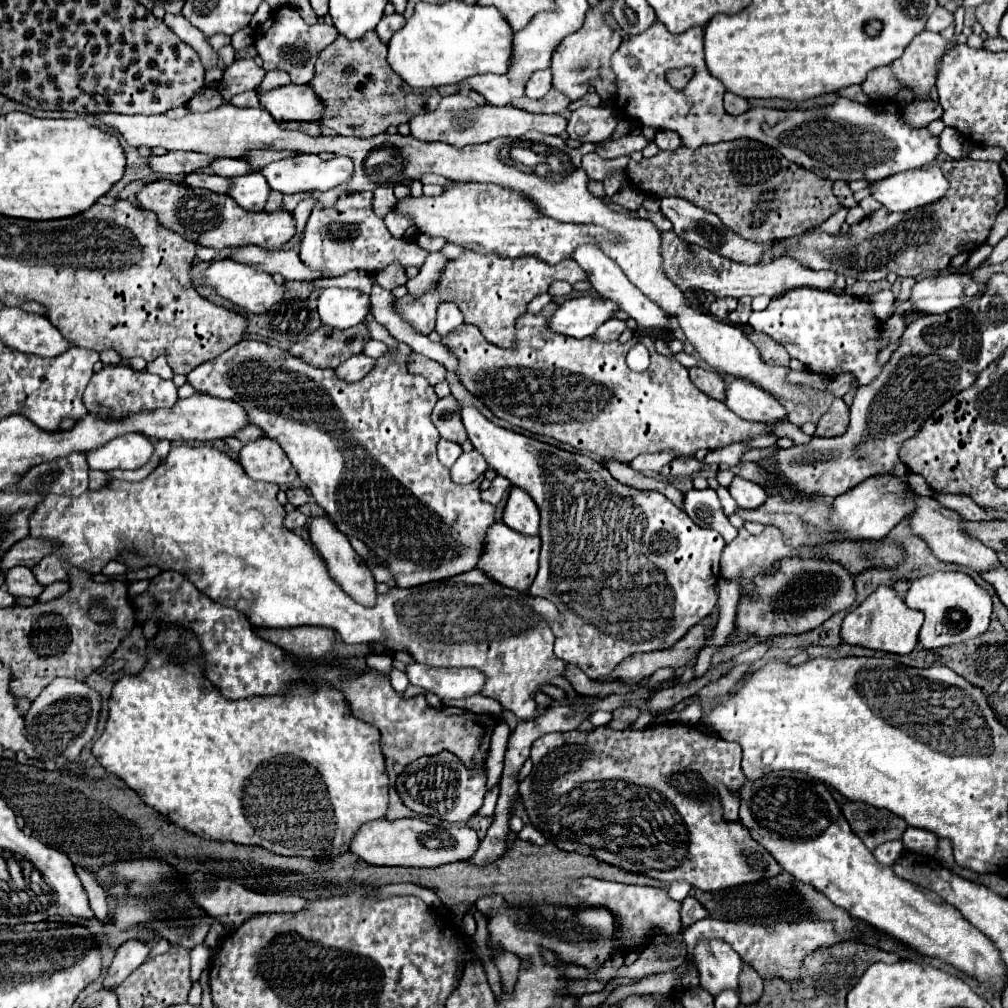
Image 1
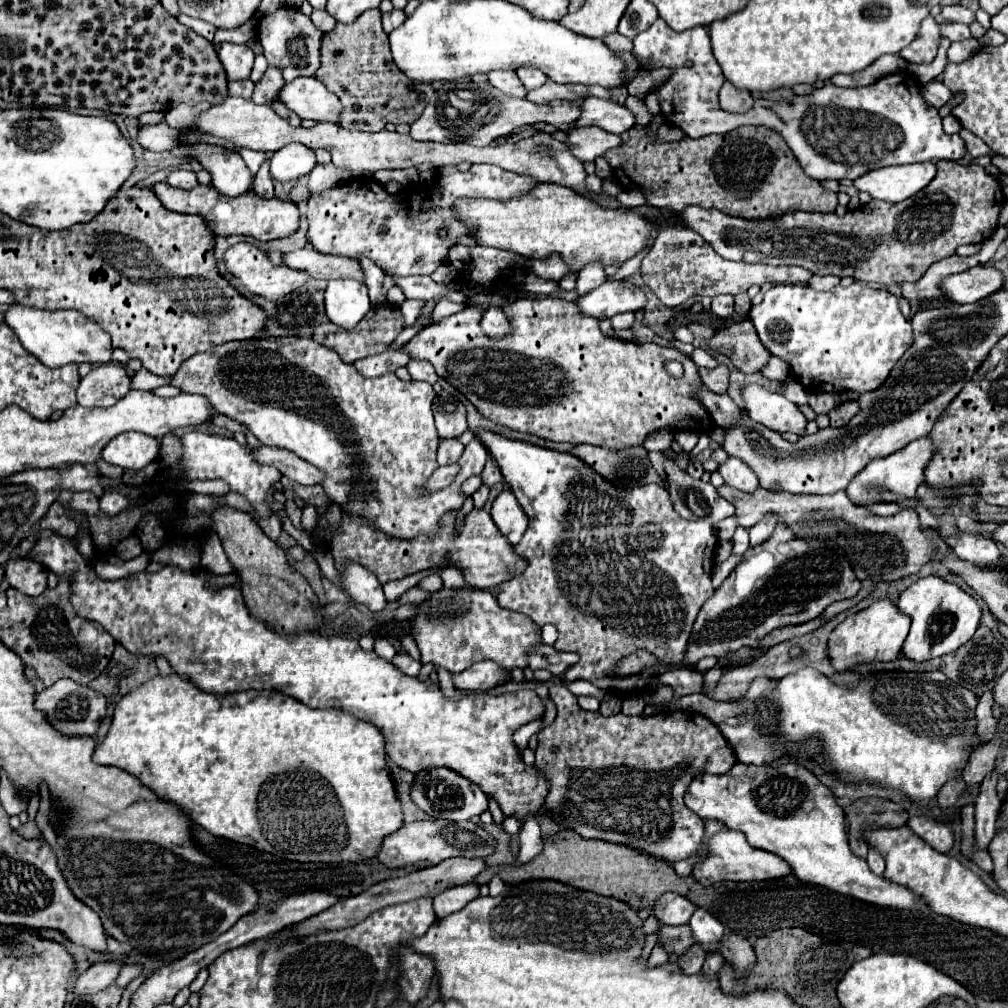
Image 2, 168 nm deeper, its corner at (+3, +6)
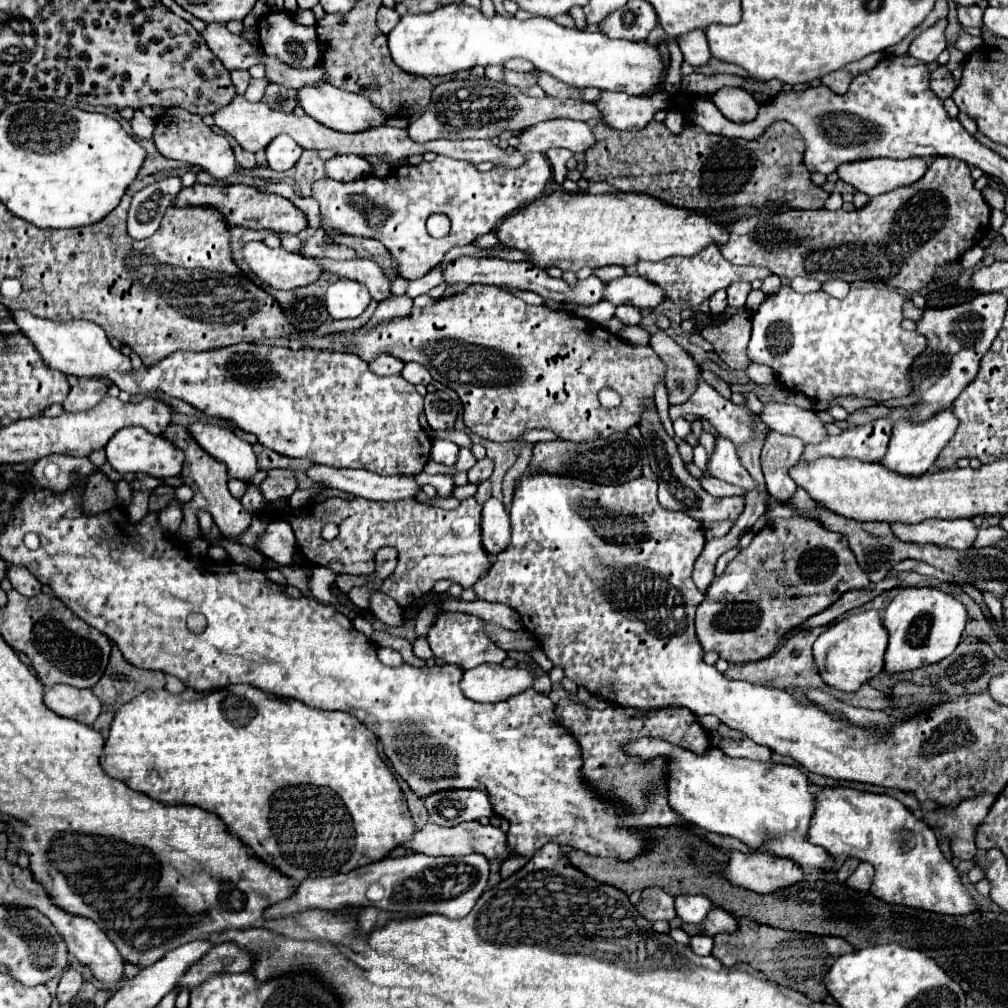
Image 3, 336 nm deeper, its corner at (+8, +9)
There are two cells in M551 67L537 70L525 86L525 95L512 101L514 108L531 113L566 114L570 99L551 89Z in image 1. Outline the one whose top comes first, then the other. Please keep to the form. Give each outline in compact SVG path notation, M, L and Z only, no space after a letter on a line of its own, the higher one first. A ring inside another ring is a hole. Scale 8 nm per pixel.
M551 67L545 70L537 70L532 74L525 86L525 95L527 98L540 99L551 90L553 74Z
M551 89L540 99L527 98L526 95L512 101L514 108L531 113L566 114L570 99L559 91Z

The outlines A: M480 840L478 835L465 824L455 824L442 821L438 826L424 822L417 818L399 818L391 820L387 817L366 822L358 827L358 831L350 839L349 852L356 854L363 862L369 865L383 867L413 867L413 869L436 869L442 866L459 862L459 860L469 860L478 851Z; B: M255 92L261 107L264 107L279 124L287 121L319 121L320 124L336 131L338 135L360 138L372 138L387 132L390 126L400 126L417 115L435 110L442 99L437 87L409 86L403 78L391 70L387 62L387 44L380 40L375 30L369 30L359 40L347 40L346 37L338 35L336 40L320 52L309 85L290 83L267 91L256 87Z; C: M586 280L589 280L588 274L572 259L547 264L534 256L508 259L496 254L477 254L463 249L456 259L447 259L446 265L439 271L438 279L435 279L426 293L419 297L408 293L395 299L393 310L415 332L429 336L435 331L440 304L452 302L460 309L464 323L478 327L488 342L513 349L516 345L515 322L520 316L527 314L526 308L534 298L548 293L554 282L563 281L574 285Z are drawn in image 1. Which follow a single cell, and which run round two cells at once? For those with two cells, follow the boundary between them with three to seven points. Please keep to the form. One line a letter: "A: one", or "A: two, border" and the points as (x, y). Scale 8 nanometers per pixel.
A: one
B: two, border (309, 84), (311, 90), (323, 105), (319, 120)
C: one

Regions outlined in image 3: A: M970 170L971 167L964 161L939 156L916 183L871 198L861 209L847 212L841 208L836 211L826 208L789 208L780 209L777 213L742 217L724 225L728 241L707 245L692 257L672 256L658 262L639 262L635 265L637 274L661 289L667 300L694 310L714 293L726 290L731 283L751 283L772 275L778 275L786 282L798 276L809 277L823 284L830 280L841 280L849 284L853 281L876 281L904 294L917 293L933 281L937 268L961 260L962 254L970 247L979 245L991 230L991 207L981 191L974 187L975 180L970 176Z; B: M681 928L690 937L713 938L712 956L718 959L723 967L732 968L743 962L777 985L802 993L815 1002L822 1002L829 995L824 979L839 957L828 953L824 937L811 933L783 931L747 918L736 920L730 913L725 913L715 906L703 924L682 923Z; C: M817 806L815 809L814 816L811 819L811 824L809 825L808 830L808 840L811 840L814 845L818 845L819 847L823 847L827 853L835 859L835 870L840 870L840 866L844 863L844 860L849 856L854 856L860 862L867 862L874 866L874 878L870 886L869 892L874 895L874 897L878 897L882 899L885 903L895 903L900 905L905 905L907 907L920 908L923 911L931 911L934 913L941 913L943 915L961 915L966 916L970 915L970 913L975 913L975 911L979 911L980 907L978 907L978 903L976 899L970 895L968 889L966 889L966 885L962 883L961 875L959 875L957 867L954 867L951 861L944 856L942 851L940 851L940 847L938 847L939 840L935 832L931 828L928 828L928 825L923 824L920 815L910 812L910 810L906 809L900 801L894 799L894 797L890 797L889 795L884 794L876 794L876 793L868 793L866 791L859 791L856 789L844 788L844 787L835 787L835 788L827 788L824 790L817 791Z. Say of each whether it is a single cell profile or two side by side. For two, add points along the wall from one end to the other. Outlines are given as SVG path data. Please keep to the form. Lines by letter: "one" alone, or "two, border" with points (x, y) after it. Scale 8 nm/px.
A: two, border (717, 244), (719, 252), (732, 263), (764, 266), (773, 274)
B: two, border (738, 920), (737, 928), (733, 935), (721, 934), (712, 937)
C: one

